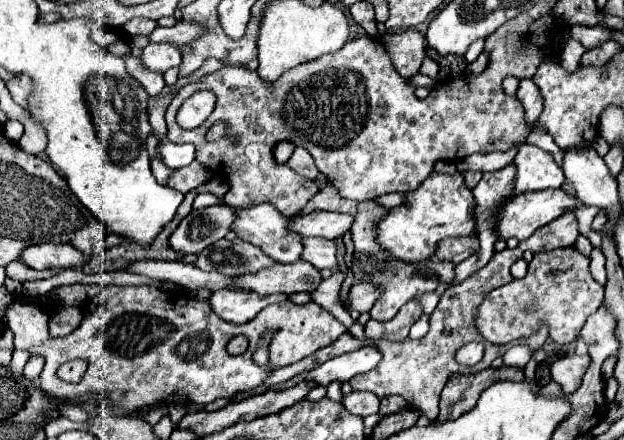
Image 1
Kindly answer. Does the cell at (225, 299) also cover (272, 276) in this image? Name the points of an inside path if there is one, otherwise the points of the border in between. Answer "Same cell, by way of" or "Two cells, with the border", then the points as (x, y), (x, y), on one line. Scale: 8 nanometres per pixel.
Two cells, with the border (230, 288), (241, 291), (252, 291), (256, 292), (256, 294), (261, 295), (279, 293), (288, 295)

